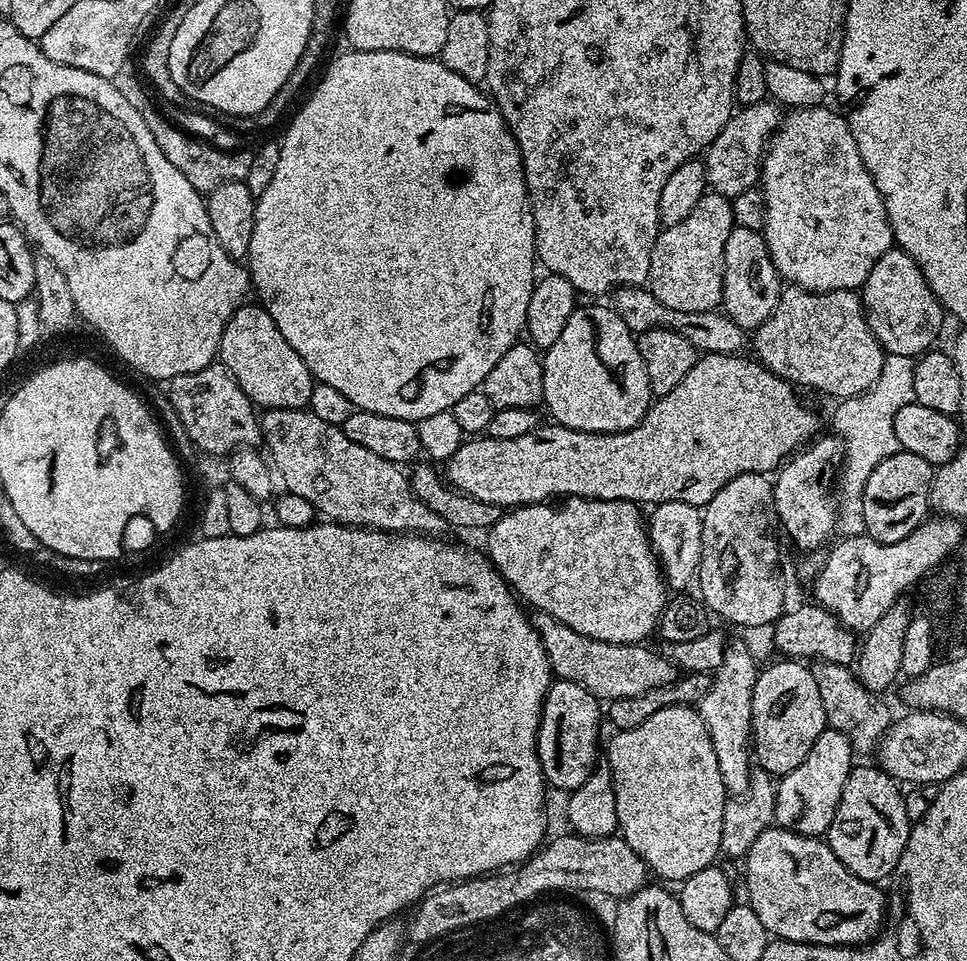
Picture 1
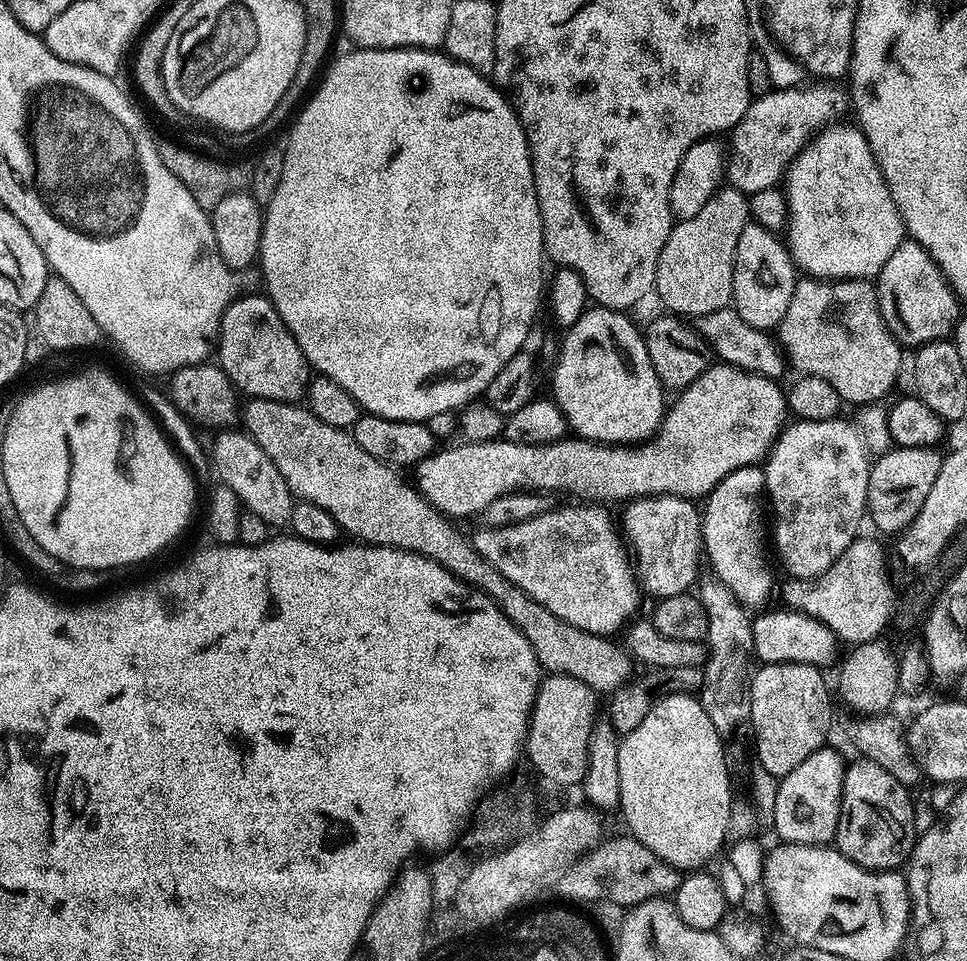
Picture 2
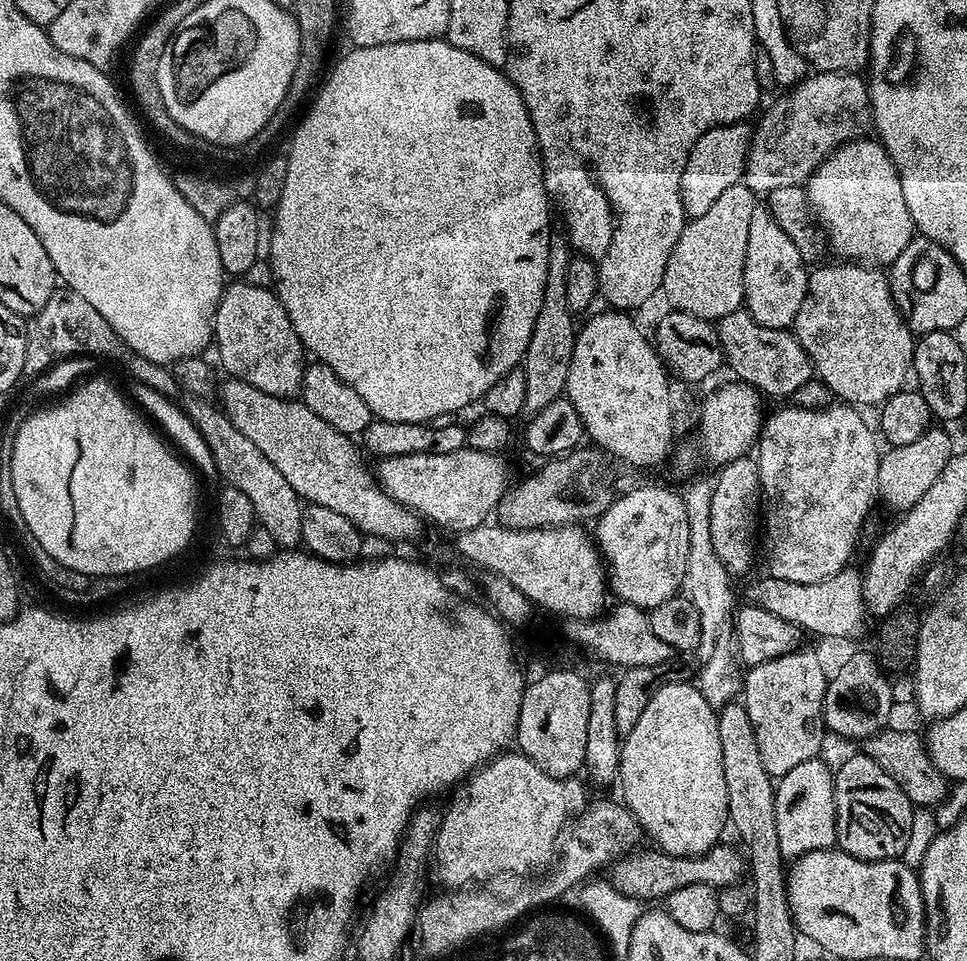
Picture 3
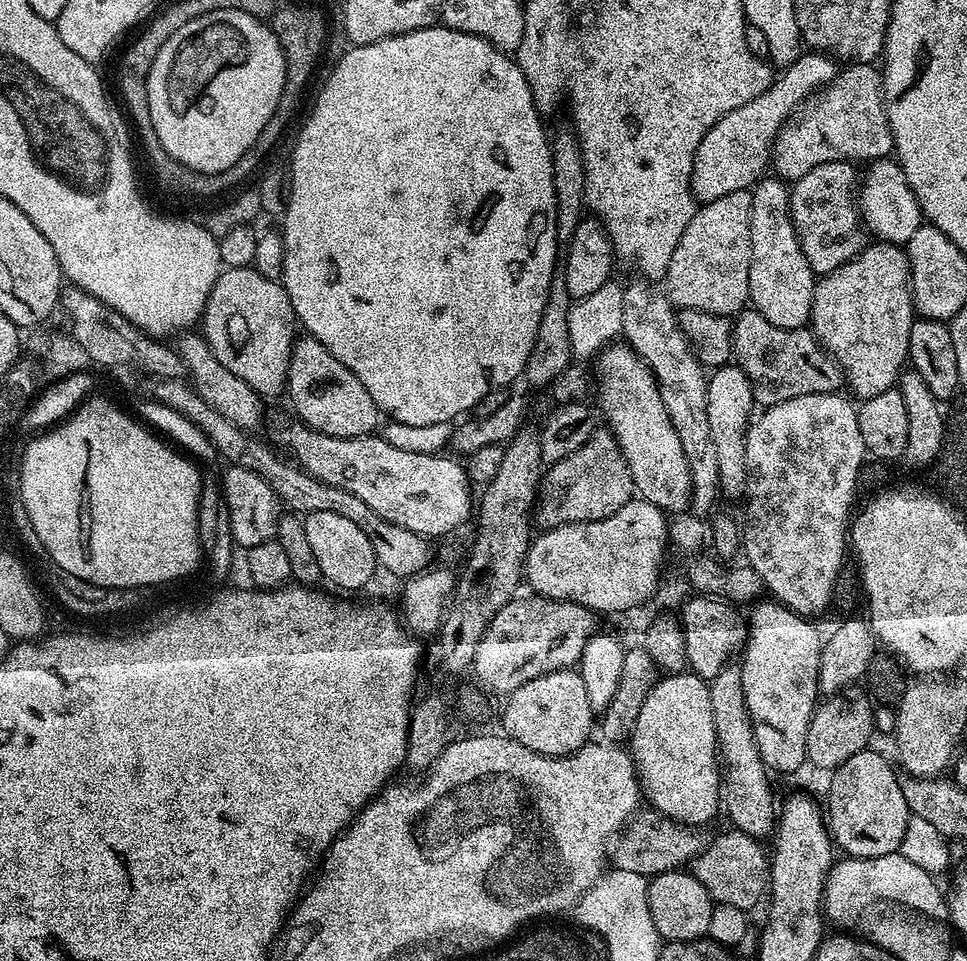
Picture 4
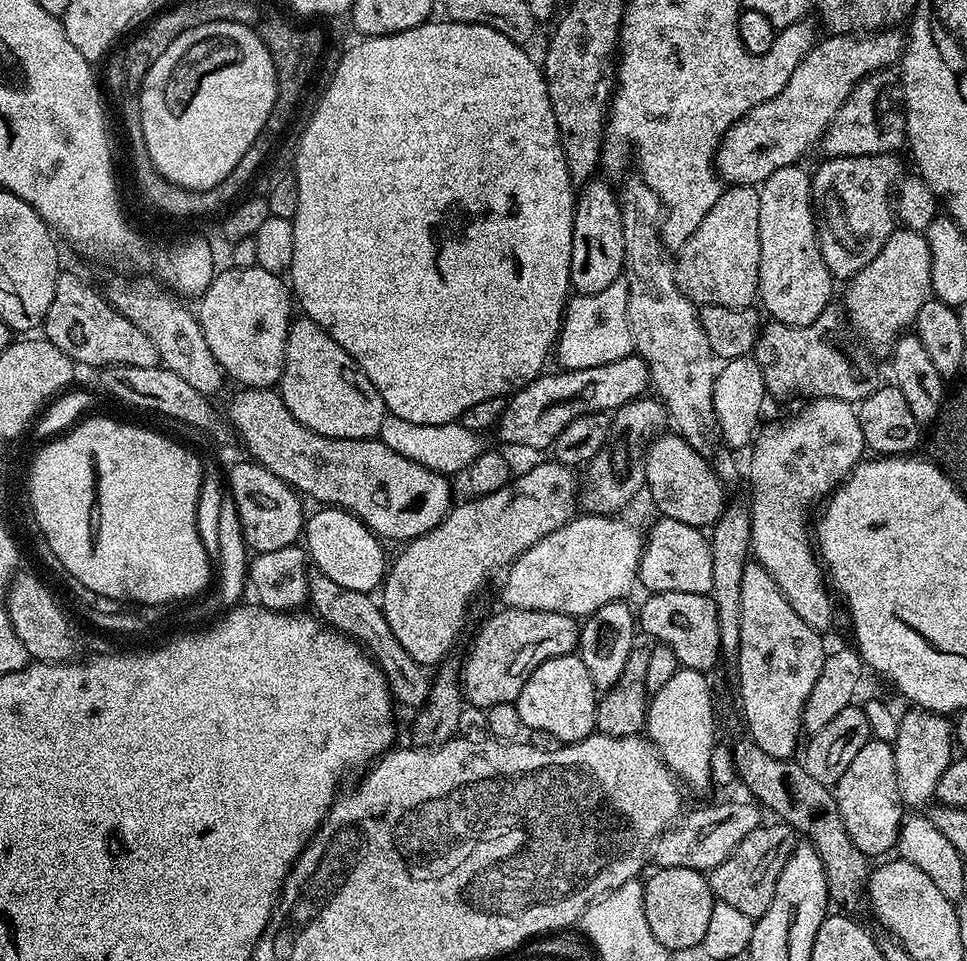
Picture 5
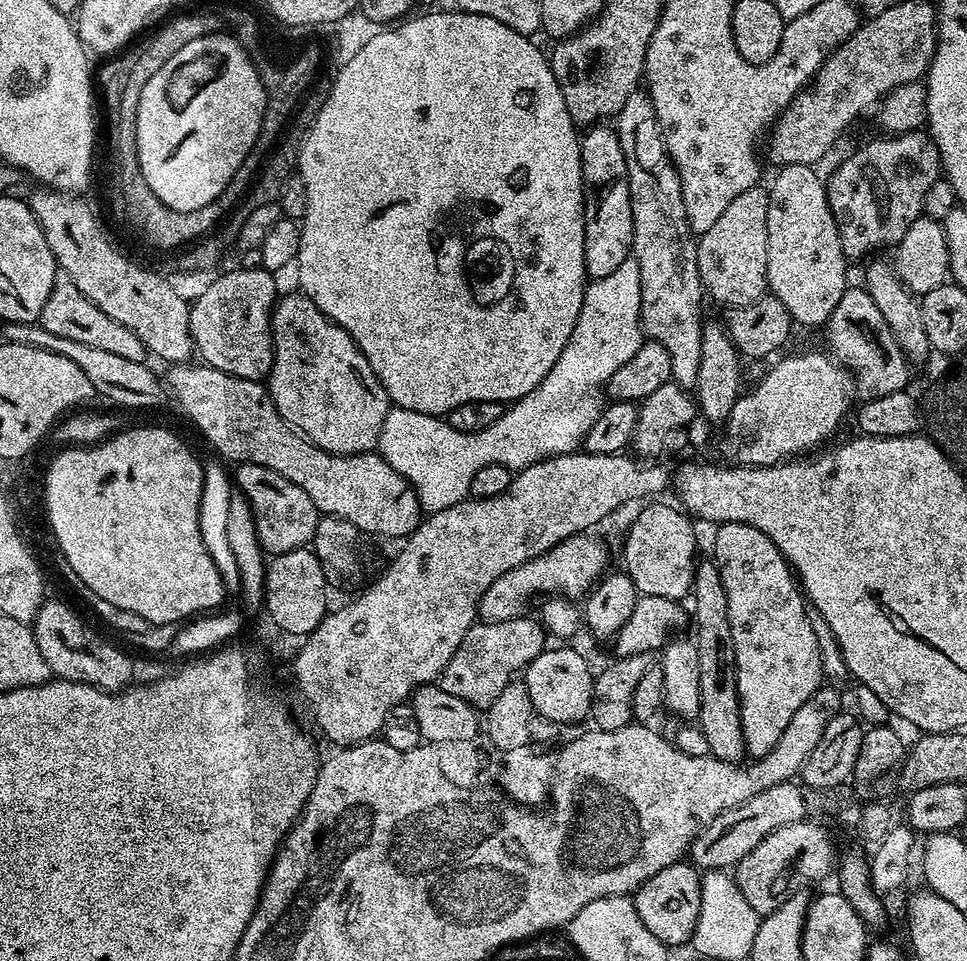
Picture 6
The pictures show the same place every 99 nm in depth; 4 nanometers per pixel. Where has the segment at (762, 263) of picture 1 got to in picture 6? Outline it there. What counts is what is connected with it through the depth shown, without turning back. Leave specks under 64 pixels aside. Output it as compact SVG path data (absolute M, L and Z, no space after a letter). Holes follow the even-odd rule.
M786 164L773 178L768 188L770 210L766 214L766 274L768 275L768 292L786 306L793 321L800 324L816 324L822 326L834 314L834 306L838 306L838 298L850 287L848 280L849 261L842 250L842 242L838 238L838 226L834 222L834 214L830 214L830 202L825 181L820 180L817 169L810 164Z

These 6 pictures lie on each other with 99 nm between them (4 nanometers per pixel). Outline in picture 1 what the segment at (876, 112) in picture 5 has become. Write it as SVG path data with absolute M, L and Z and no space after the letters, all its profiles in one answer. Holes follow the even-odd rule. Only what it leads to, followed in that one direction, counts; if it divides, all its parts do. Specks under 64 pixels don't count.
M772 102L750 104L733 111L732 117L726 122L726 126L722 126L722 134L718 134L718 138L714 138L714 142L710 142L710 146L705 148L702 153L705 185L711 191L729 198L757 187L760 179L760 163L764 160L764 149L768 147L768 141L771 140L772 133L779 128L781 119L781 109Z

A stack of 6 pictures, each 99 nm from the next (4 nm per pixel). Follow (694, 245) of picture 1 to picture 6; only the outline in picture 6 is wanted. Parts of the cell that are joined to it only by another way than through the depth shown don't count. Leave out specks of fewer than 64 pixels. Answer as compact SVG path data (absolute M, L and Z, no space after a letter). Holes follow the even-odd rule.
M757 186L738 194L726 211L710 226L710 230L699 233L696 245L698 270L700 271L701 285L709 297L712 296L723 306L737 308L743 304L753 304L755 300L762 299L768 292L768 275L766 274L766 214L770 210L768 201L768 188Z

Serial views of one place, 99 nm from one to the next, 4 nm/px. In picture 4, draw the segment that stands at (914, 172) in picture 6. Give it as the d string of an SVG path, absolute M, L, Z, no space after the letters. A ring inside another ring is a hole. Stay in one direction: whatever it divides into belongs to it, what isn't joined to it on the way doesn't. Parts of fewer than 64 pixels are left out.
M847 160L822 162L818 166L814 166L814 170L810 170L810 174L802 174L802 178L798 178L791 185L792 224L796 227L802 250L817 277L838 270L838 266L853 260L866 247L866 239L864 240L866 229L858 207L858 172L856 176L856 168L855 163Z

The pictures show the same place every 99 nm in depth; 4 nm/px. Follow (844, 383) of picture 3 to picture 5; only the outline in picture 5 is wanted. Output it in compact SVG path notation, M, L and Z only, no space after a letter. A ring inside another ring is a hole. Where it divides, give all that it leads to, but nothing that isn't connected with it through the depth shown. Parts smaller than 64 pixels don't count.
M900 226L890 234L886 246L878 250L878 258L874 258L874 262L858 270L858 274L847 281L843 307L850 313L855 331L857 328L861 332L859 335L873 349L887 349L900 339L905 330L915 325L918 310L922 310L922 306L930 299L931 265L930 246L923 232Z

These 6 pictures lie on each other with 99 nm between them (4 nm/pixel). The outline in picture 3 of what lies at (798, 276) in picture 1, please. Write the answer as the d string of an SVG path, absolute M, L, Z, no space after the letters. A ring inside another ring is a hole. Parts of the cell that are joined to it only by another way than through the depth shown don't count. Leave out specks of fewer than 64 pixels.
M868 139L852 140L830 153L808 177L806 191L815 219L826 233L831 251L833 248L840 255L837 257L848 262L863 262L868 266L891 266L911 242L916 224L910 218L910 210L906 210L906 198L902 198L902 182L894 162L879 139Z

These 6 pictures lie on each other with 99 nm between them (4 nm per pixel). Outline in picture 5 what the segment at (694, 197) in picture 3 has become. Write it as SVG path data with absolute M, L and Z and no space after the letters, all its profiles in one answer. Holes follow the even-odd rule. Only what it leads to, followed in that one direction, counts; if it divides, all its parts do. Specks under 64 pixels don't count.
M885 28L871 34L832 34L829 40L821 39L815 48L811 48L805 56L801 56L794 74L790 74L790 82L774 98L754 106L720 139L720 145L716 147L714 167L721 179L729 185L750 184L759 186L763 184L774 170L782 170L782 166L790 166L800 162L800 159L819 145L824 139L824 132L830 126L830 122L840 113L840 107L850 98L854 86L865 76L887 69L887 64L895 65L904 55L903 31L896 28Z

